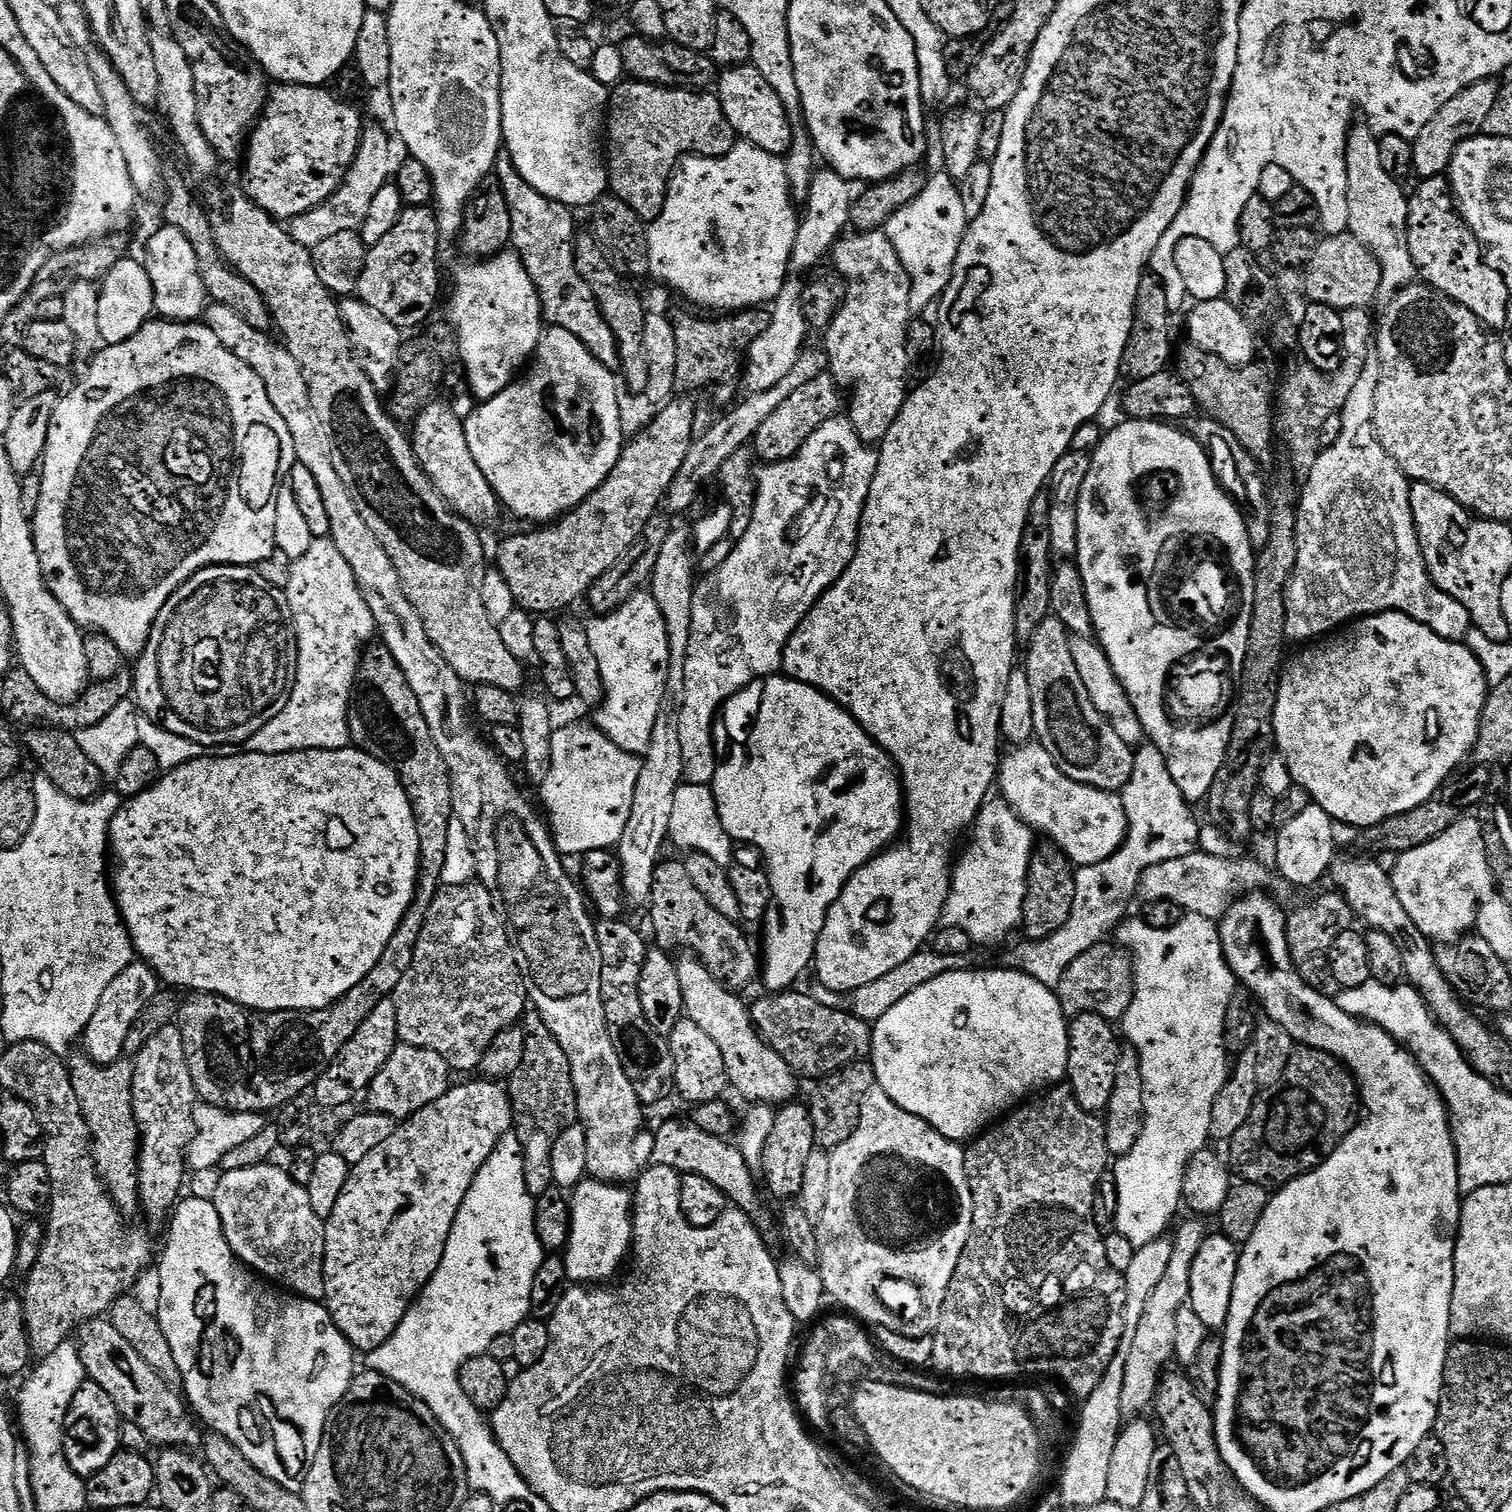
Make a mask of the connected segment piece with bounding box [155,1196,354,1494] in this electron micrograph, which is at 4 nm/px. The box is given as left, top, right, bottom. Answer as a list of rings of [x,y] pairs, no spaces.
[[[192,1196],[181,1199],[170,1216],[168,1228],[168,1245],[164,1248],[164,1257],[160,1260],[160,1308],[155,1309],[156,1317],[160,1319],[162,1334],[166,1334],[166,1342],[170,1342],[170,1350],[174,1350],[174,1362],[178,1362],[178,1370],[184,1379],[182,1389],[191,1411],[201,1421],[205,1420],[211,1431],[225,1436],[266,1478],[274,1478],[278,1486],[300,1494],[304,1491],[304,1479],[308,1468],[318,1454],[318,1446],[322,1446],[324,1427],[332,1407],[346,1394],[352,1384],[354,1369],[352,1369],[352,1356],[354,1349],[348,1339],[338,1330],[331,1314],[323,1303],[314,1300],[305,1300],[303,1296],[295,1294],[281,1294],[275,1287],[269,1286],[263,1279],[257,1278],[240,1259],[232,1253],[232,1248],[226,1242],[226,1234],[222,1230],[222,1218],[218,1218],[218,1210],[211,1199]]]

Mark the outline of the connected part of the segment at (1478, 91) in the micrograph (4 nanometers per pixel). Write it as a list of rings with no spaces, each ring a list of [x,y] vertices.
[[[1495,79],[1479,80],[1466,86],[1457,96],[1450,98],[1426,126],[1422,126],[1422,134],[1418,134],[1412,145],[1412,167],[1420,180],[1428,180],[1431,176],[1444,176],[1452,165],[1458,146],[1471,136],[1479,136],[1486,126],[1486,117],[1494,110],[1494,102],[1498,102],[1501,85]]]

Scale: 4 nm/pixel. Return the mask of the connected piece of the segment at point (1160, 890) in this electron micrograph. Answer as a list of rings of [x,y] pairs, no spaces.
[[[1197,850],[1146,870],[1141,874],[1139,895],[1144,896],[1145,901],[1174,902],[1174,906],[1182,906],[1185,913],[1219,921],[1227,914],[1229,906],[1245,894],[1267,890],[1277,901],[1291,898],[1293,885],[1274,874],[1269,865],[1268,868],[1256,860],[1227,860],[1224,856],[1211,856],[1204,850]]]

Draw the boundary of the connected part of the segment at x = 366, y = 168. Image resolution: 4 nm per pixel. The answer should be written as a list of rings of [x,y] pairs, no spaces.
[[[365,127],[360,136],[358,154],[354,158],[352,167],[344,175],[344,182],[338,186],[338,190],[325,204],[311,208],[306,214],[296,216],[290,222],[292,237],[302,246],[313,248],[318,242],[323,242],[333,234],[339,234],[342,230],[354,230],[359,232],[362,222],[366,222],[366,214],[370,211],[370,205],[374,202],[378,190],[382,190],[393,179],[394,160],[392,164],[392,144],[388,136],[380,128]]]

